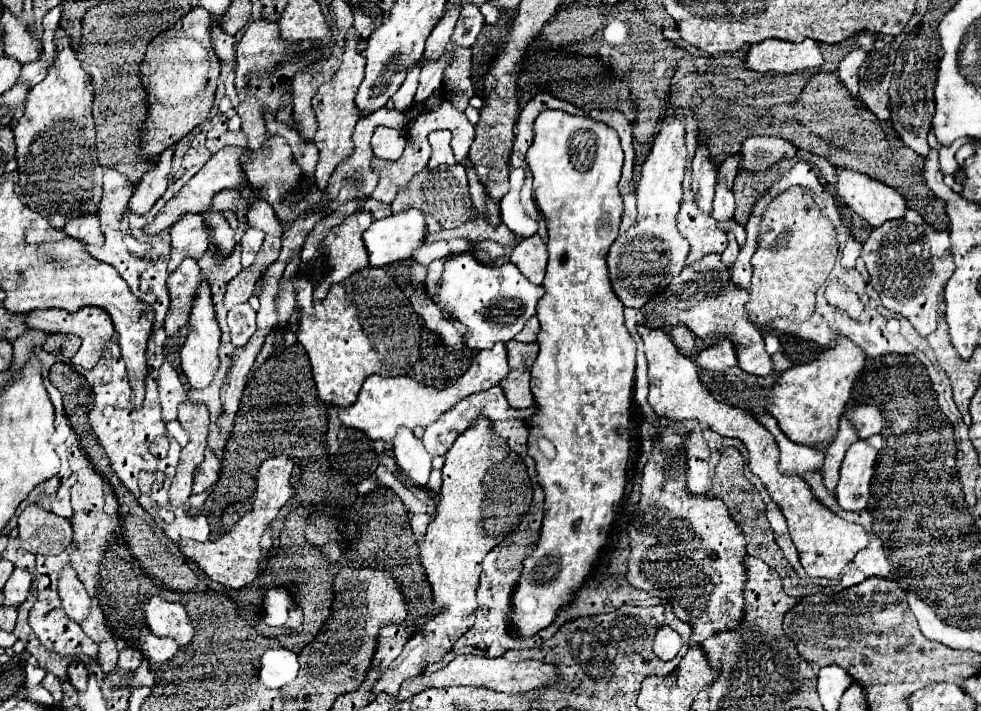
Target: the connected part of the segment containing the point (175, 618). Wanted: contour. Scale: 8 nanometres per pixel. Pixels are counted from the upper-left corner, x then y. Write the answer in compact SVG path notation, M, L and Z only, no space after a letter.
M153 596L143 604L143 610L145 622L155 636L173 638L179 646L185 646L193 640L195 627L181 604Z

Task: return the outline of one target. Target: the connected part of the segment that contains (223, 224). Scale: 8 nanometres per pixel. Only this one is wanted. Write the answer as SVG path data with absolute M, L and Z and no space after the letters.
M207 212L207 222L213 228L211 232L211 242L219 248L221 254L229 254L233 250L233 228L229 226L229 222L223 218L223 214L219 212Z

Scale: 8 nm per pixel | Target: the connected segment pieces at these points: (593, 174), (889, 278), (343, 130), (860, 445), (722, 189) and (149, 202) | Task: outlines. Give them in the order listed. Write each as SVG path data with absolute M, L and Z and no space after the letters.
M541 110L539 116L533 122L533 144L527 150L525 162L533 174L533 198L537 204L539 214L545 218L547 224L547 250L549 250L549 262L547 262L547 274L543 280L543 288L545 288L545 296L539 300L537 304L537 318L541 322L541 330L537 334L537 344L539 344L539 356L531 368L531 392L535 396L535 404L541 406L539 412L529 420L529 456L533 454L535 462L537 462L537 478L539 484L543 486L545 492L545 518L543 518L543 526L541 526L541 538L539 544L535 548L535 552L525 560L525 570L517 582L517 588L513 592L511 598L511 626L517 630L519 636L533 636L537 634L541 628L549 626L555 620L555 614L559 610L559 606L563 606L571 592L575 592L585 580L587 576L593 572L613 526L613 520L617 516L619 504L625 496L625 484L627 484L627 470L629 470L629 458L631 458L631 448L633 448L633 440L635 440L635 428L633 428L633 420L631 420L631 404L633 404L633 372L635 372L635 342L629 336L625 322L623 322L623 304L617 298L617 294L613 294L611 282L609 282L609 268L605 262L605 254L609 254L609 246L611 242L619 236L619 226L621 226L621 216L623 216L623 198L619 194L619 178L621 178L621 166L623 166L623 150L617 138L617 132L611 126L605 126L603 122L597 122L589 116L575 116L575 114L567 114L563 110Z
M907 210L905 218L889 220L875 228L861 250L871 284L883 306L905 316L921 336L929 336L937 328L937 314L941 312L939 292L955 270L949 246L947 230L939 232L931 228L921 214Z
M345 46L345 54L343 54L343 62L341 68L337 70L337 74L325 82L317 94L313 96L313 112L317 116L317 132L315 132L315 146L319 148L319 164L315 170L315 184L319 190L325 190L335 166L347 158L353 150L353 142L351 142L351 132L359 120L359 110L355 108L355 94L357 88L363 80L363 70L365 70L365 56L357 50L357 46Z
M863 440L849 446L835 490L835 498L843 510L863 510L869 500L869 486L873 478L873 464L877 450Z
M719 178L715 184L715 200L713 200L713 216L717 218L717 222L723 222L727 218L733 216L735 210L735 200L733 200L733 192L727 188L725 178Z
M165 148L165 152L159 154L159 158L151 164L151 168L145 172L145 176L135 186L135 192L129 200L129 208L135 214L145 214L155 204L155 200L163 196L163 192L167 190L173 154L175 154L173 148Z

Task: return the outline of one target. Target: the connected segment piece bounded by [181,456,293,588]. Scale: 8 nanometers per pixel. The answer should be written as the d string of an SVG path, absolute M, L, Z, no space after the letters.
M269 458L261 464L261 470L257 472L257 490L251 498L251 508L245 516L239 518L239 522L219 540L212 542L196 542L187 540L181 544L181 552L195 560L199 568L213 578L215 582L221 582L229 588L243 588L251 584L259 572L261 572L261 562L263 562L263 552L261 552L261 536L265 534L269 522L279 514L279 510L287 504L287 500L293 496L293 488L289 484L293 472L293 460L291 458Z

